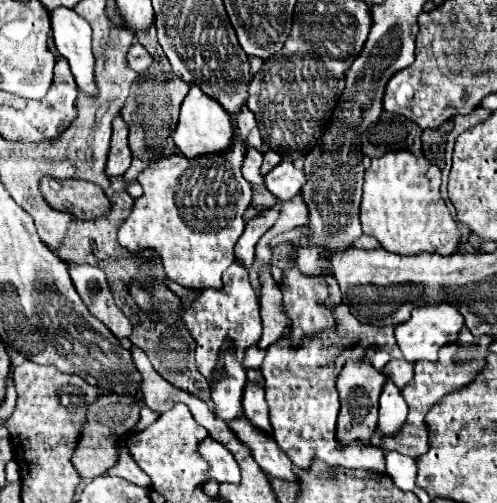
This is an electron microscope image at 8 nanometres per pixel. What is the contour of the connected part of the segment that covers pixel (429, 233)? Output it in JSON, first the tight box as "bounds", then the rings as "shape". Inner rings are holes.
{"bounds":[361,152,461,254],"shape":[[[387,152],[381,158],[371,160],[371,166],[365,170],[365,186],[361,200],[361,226],[363,234],[369,234],[379,240],[379,244],[393,254],[419,254],[419,252],[435,252],[435,254],[455,254],[461,242],[461,230],[457,222],[451,218],[449,208],[445,206],[441,194],[441,170],[423,156],[417,158],[411,152]]]}

